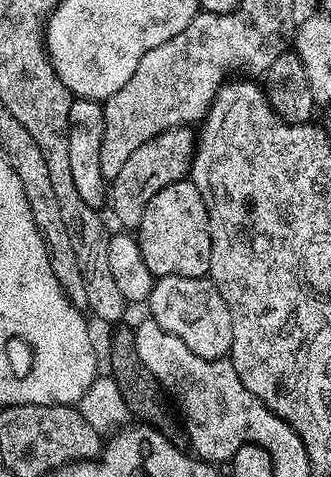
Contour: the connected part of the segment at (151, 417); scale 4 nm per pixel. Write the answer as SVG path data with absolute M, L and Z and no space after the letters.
M121 323L114 329L116 330L109 345L111 349L109 363L112 367L112 369L109 369L109 373L117 383L119 391L121 391L130 416L139 420L142 424L151 425L161 431L175 447L186 452L190 448L187 430L182 427L174 412L169 413L170 404L162 385L141 362L141 357L137 354L134 328L130 324L127 326L127 323Z

